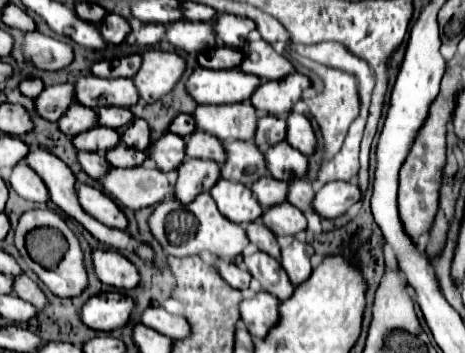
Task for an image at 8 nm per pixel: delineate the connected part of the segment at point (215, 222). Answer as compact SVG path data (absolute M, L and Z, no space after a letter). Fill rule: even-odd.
M203 192L195 198L195 202L191 204L179 204L179 202L161 202L155 206L151 218L149 218L149 226L153 236L159 240L159 244L165 248L165 252L169 256L195 256L203 250L217 254L219 258L231 260L235 256L239 256L245 246L249 244L245 226L235 224L227 218L223 218L223 214L219 214L215 200L211 198L209 192Z

